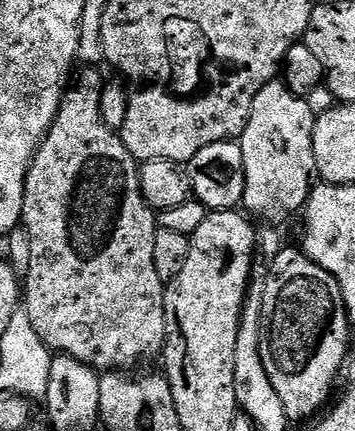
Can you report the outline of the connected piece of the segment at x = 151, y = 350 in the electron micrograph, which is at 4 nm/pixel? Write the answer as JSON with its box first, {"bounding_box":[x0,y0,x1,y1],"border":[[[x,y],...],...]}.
{"bounding_box":[22,67,166,371],"border":[[[84,67],[84,70],[78,73],[67,86],[62,103],[58,107],[58,115],[50,131],[44,136],[43,143],[38,147],[26,175],[22,228],[30,235],[30,267],[22,277],[22,307],[26,315],[30,315],[30,327],[38,331],[42,343],[46,343],[48,349],[78,359],[97,371],[132,371],[139,366],[136,365],[139,361],[148,361],[151,357],[159,358],[164,348],[166,282],[158,279],[158,271],[154,271],[154,235],[158,228],[158,217],[146,203],[140,190],[140,165],[132,158],[130,151],[126,151],[119,132],[110,128],[102,119],[100,104],[106,84],[105,78],[100,78],[96,67]]]}

